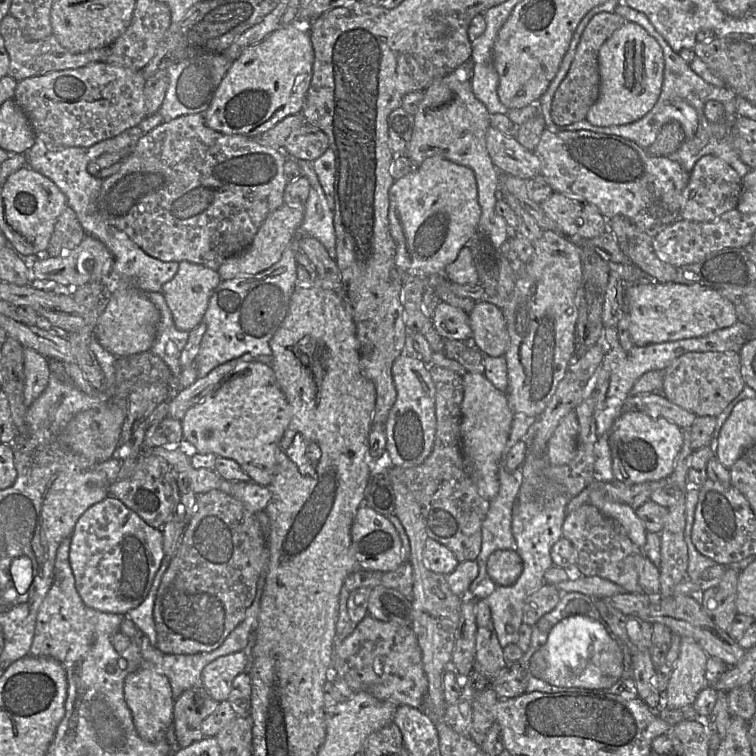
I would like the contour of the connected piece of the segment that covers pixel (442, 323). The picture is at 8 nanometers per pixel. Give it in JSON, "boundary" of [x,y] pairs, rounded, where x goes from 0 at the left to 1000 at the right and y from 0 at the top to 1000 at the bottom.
{"boundary":[[[582,398],[575,407],[570,425],[585,447],[624,452],[620,415],[611,409]]]}

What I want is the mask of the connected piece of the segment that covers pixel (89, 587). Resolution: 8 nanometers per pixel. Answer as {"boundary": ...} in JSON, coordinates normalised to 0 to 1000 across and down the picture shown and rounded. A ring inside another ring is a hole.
{"boundary":[[[147,656],[115,673],[94,708],[91,741],[101,779],[114,802],[134,810],[168,813],[183,803],[194,790],[217,735],[214,701],[200,697],[163,664]]]}

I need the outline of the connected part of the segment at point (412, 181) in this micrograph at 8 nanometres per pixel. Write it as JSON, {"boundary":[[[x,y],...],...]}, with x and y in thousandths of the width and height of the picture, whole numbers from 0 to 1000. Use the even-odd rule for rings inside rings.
{"boundary":[[[581,205],[563,209],[541,230],[522,238],[515,251],[515,298],[524,321],[522,348],[540,362],[587,362],[591,351],[601,347],[611,327],[627,310],[636,286],[627,228],[616,220],[597,214]]]}

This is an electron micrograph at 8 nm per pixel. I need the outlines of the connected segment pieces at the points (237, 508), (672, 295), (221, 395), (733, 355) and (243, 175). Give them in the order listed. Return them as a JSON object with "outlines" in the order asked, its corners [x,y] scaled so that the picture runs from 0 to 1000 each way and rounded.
{"outlines":[[[[280,647],[262,655],[258,676],[205,788],[202,815],[208,857],[218,865],[253,866],[279,862],[292,854],[332,802],[351,743],[352,713],[339,681],[319,663],[292,648]]],[[[847,372],[829,384],[832,439],[840,458],[926,446],[976,425],[972,406],[943,381],[917,374]]],[[[332,476],[315,483],[279,520],[254,537],[241,553],[239,562],[242,579],[258,591],[259,598],[308,607],[331,630],[335,638],[354,643],[362,631],[366,591],[384,557],[384,534],[366,505],[358,481]]],[[[910,466],[878,489],[874,520],[889,533],[921,550],[948,552],[985,511],[976,466]]],[[[249,151],[208,167],[196,176],[188,177],[176,190],[175,201],[163,212],[160,222],[148,233],[136,238],[127,263],[127,276],[134,288],[144,298],[164,306],[183,325],[201,340],[214,345],[250,345],[267,349],[284,358],[300,341],[310,339],[335,319],[352,287],[372,274],[380,238],[376,231],[376,216],[380,205],[373,197],[347,193],[335,181],[321,179],[299,179],[276,169],[269,151]]]]}

